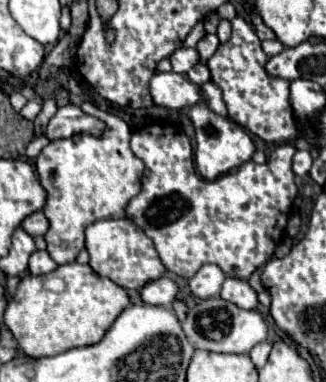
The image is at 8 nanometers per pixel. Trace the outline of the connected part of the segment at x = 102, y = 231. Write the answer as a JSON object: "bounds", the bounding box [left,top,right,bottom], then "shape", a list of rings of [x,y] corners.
{"bounds":[86,218,166,290],"shape":[[[130,218],[96,220],[86,228],[86,250],[90,254],[90,266],[96,274],[110,278],[126,290],[140,290],[146,282],[162,278],[166,268],[154,248],[154,242],[138,228]]]}

